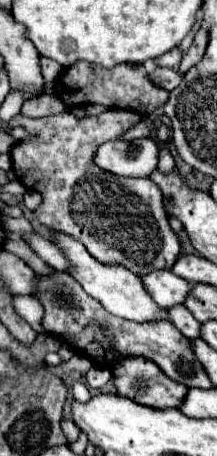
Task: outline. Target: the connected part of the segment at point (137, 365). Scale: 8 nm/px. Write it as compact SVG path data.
M129 357L117 363L113 369L113 379L119 395L125 395L141 405L149 407L177 407L185 397L183 383L167 379L155 363L143 357Z

